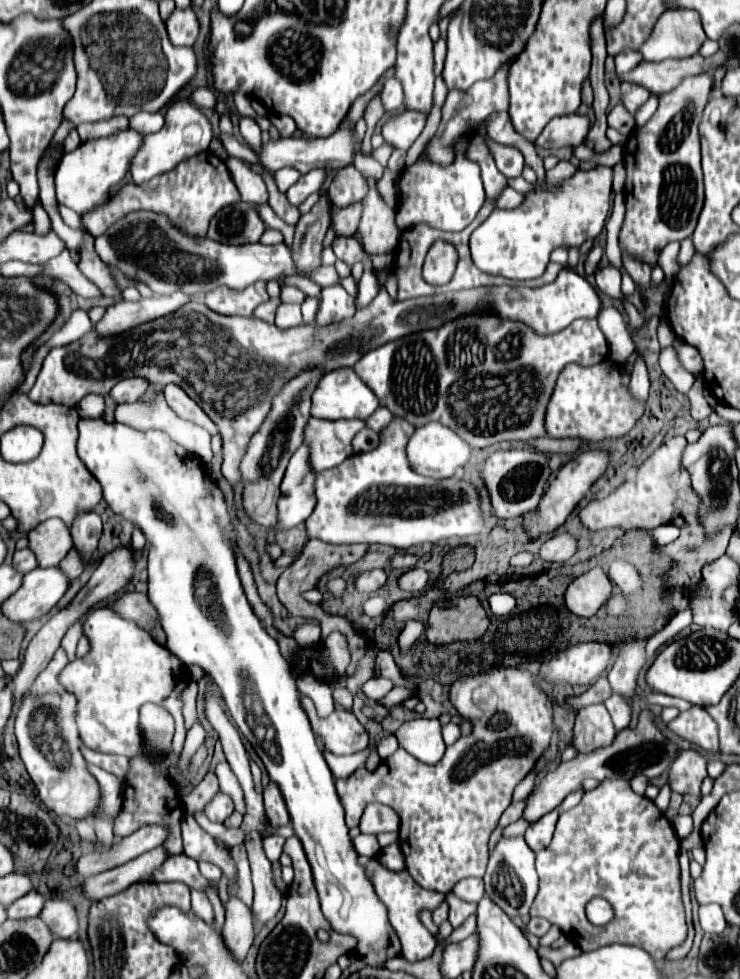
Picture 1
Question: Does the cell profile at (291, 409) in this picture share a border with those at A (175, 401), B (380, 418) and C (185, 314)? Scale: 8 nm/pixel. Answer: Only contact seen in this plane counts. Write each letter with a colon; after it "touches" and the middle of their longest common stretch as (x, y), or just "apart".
A: apart
B: apart
C: touches (269, 411)

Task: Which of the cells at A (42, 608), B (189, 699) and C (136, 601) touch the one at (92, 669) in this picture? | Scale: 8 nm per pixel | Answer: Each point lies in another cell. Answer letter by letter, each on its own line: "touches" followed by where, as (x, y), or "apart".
A: apart
B: touches (182, 705)
C: touches (127, 617)

